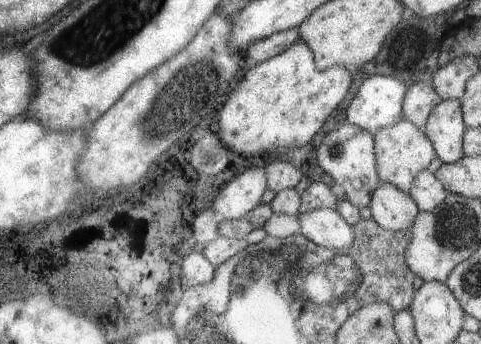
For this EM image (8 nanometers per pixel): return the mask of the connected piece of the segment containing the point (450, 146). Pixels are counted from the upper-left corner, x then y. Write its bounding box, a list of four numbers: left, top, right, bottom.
[422,99,465,163]

